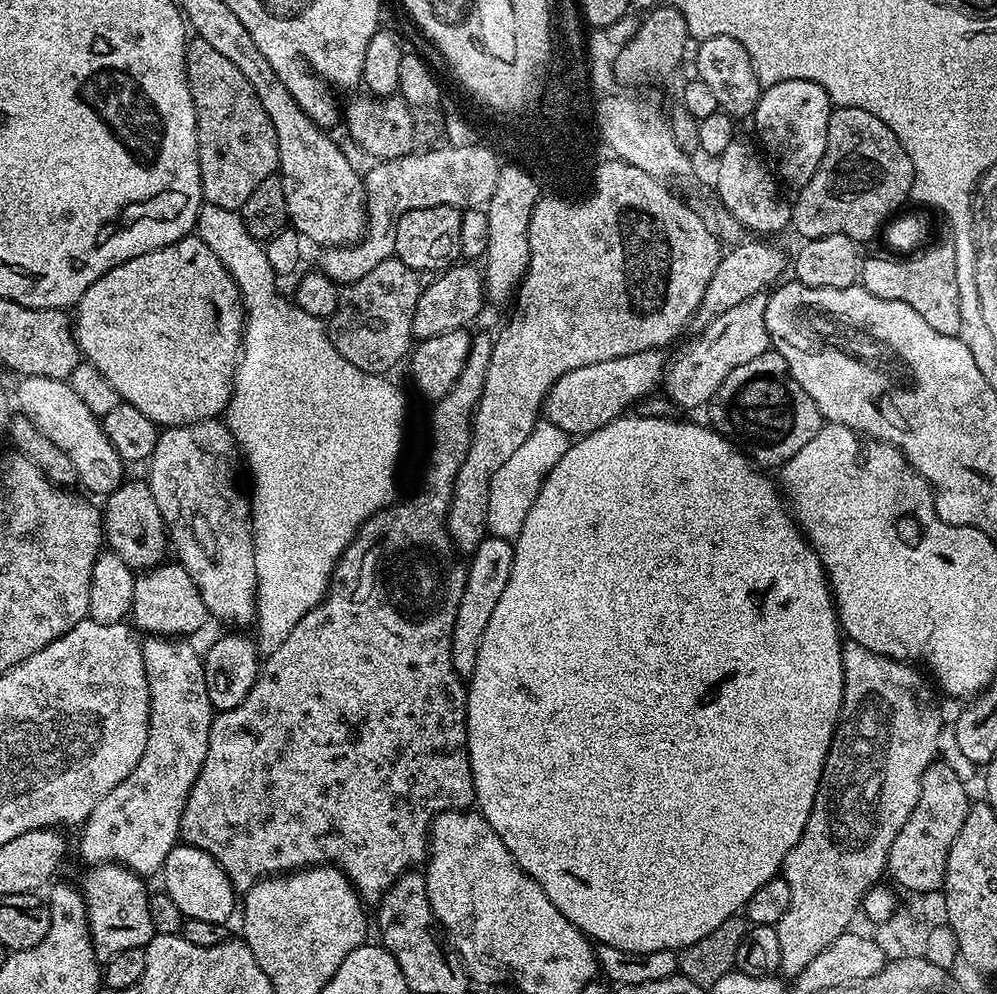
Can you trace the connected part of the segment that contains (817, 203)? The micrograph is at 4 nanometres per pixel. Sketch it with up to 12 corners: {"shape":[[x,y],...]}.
{"shape":[[833,107],[826,154],[791,201],[804,240],[870,239],[909,203],[894,130]]}

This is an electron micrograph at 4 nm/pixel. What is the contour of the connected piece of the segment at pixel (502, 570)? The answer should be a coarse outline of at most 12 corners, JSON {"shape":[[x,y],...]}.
{"shape":[[485,535],[470,553],[452,635],[471,677],[486,622],[510,582],[513,541]]}

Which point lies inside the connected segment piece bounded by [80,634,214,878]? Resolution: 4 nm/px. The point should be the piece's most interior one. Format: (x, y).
(137, 824)

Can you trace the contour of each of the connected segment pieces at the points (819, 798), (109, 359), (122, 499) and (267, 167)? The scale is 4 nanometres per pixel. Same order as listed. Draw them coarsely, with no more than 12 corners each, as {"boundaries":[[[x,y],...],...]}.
{"boundaries":[[[848,642],[774,927],[794,978],[849,931],[942,744],[919,667]],[[195,234],[114,266],[76,347],[157,426],[219,417],[238,300]],[[147,483],[107,493],[102,536],[133,570],[155,568],[170,537]],[[188,42],[203,199],[277,175],[274,122],[210,42]]]}

